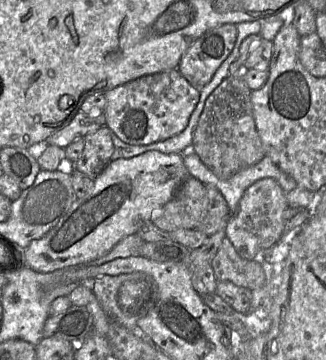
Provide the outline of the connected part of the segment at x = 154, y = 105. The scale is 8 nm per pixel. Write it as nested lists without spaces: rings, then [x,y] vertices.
[[[172,69],[119,85],[105,93],[105,125],[124,143],[148,145],[181,133],[189,122],[199,99],[199,89]]]

